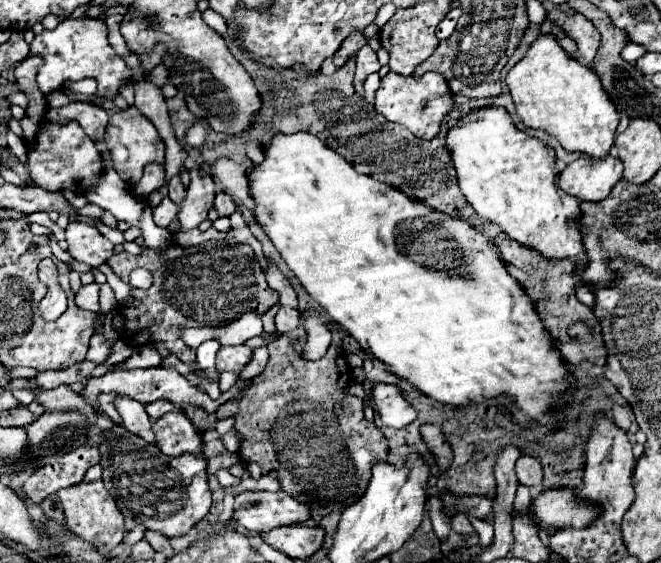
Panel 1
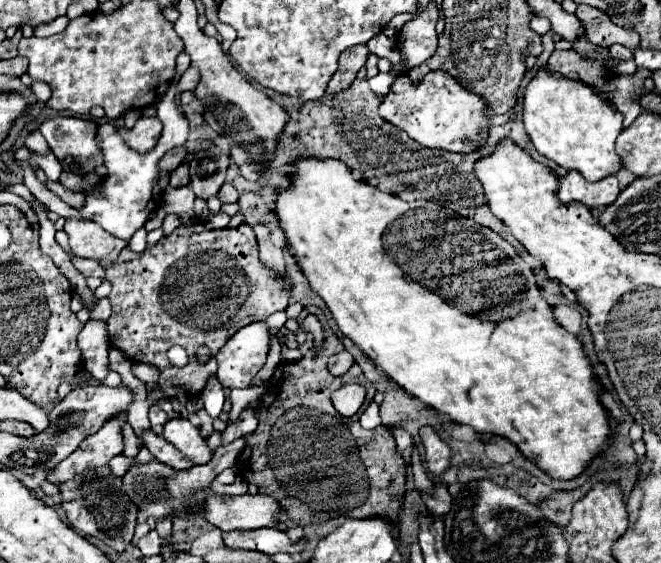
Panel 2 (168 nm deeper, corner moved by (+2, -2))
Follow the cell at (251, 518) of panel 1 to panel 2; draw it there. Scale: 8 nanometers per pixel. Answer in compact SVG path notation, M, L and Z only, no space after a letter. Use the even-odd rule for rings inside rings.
M269 494L205 498L205 518L223 532L273 526L279 522L279 514L281 506Z

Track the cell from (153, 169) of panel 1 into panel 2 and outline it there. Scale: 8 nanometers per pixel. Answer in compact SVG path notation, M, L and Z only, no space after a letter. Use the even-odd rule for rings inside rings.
M185 146L169 150L169 152L159 160L159 172L173 172L173 170L183 162L183 156L185 156L185 154L187 154Z

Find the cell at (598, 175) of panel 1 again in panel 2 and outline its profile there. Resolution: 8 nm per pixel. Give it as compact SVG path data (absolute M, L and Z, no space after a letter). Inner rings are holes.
M577 170L567 172L567 176L561 178L559 186L559 198L561 202L581 202L587 208L603 208L609 206L617 194L619 194L619 184L613 174L605 176L603 180L597 182L587 182Z

